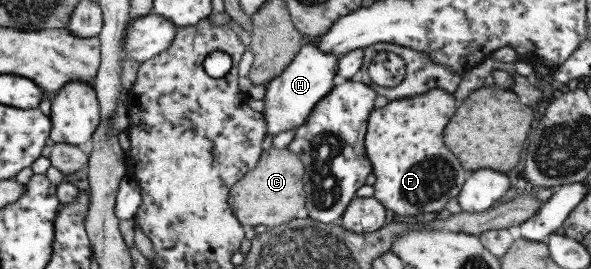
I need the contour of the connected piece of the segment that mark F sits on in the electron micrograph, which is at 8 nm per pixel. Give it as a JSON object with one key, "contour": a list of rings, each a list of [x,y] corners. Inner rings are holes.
{"contour":[[[432,88],[416,96],[390,100],[384,107],[373,110],[367,120],[366,157],[370,159],[376,176],[373,198],[380,201],[386,210],[392,210],[401,216],[440,212],[452,198],[457,198],[464,181],[471,173],[462,168],[462,163],[450,152],[444,141],[445,128],[454,116],[457,104],[453,94],[446,92],[444,88]]]}

